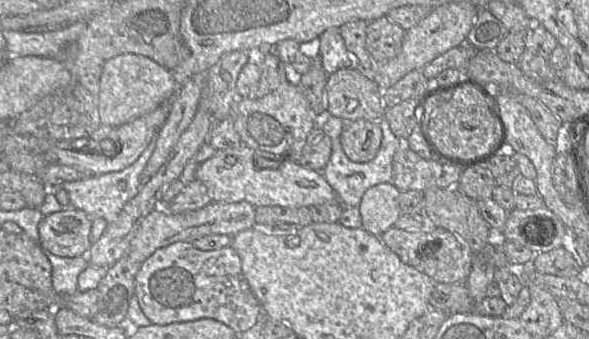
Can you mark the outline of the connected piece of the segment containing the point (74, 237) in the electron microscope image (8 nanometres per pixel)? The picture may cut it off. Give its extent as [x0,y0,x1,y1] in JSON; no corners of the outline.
[38,207,91,257]

